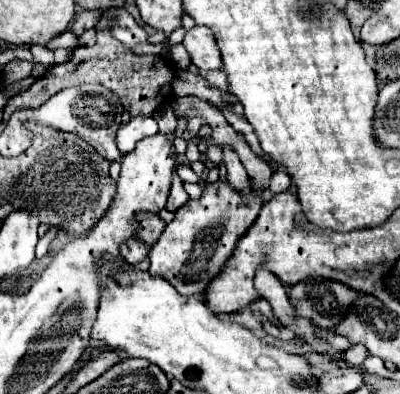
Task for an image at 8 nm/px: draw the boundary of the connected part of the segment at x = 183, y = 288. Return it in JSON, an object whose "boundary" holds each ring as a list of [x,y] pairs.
{"boundary":[[[227,182],[209,184],[199,200],[189,200],[175,212],[159,242],[149,252],[149,274],[165,278],[183,296],[203,298],[211,280],[223,270],[241,236],[253,226],[261,210],[263,196],[241,198]]]}

